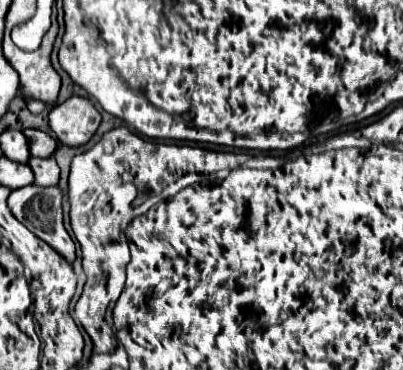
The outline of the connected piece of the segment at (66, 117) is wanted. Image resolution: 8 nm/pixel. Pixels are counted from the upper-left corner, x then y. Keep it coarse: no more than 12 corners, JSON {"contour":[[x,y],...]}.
{"contour":[[84,97],[50,111],[50,129],[68,147],[84,145],[100,113]]}

